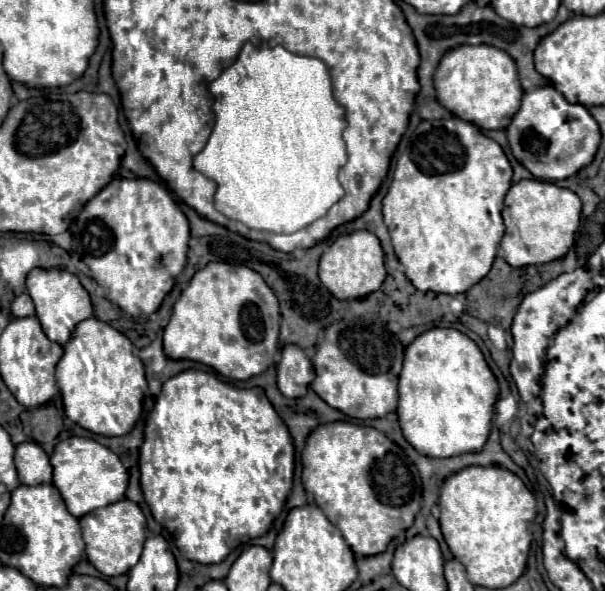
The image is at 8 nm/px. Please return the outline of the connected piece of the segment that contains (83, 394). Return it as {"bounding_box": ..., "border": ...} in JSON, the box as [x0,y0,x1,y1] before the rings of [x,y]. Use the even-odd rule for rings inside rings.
{"bounding_box":[57,317,147,437],"border":[[[97,317],[85,319],[75,327],[57,363],[57,383],[67,417],[91,433],[121,437],[127,435],[141,417],[143,395],[147,391],[143,363],[133,353],[133,343]]]}

